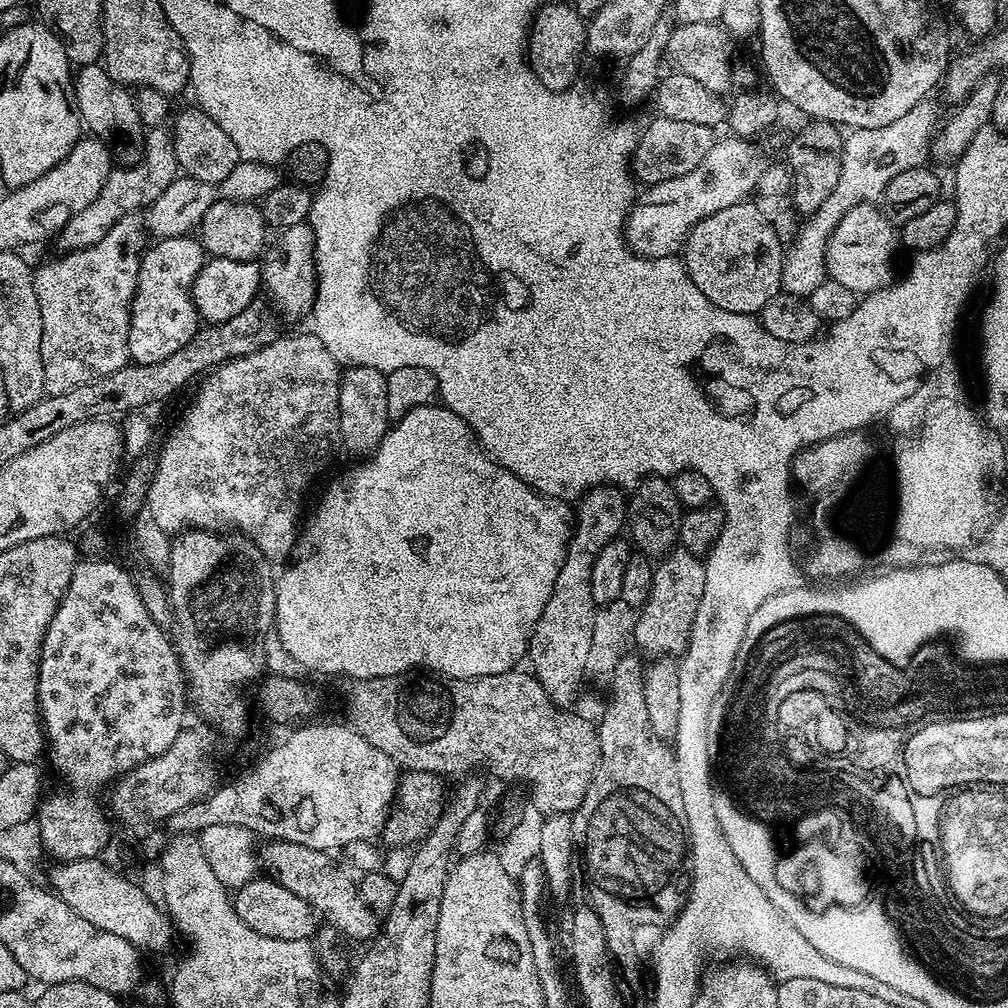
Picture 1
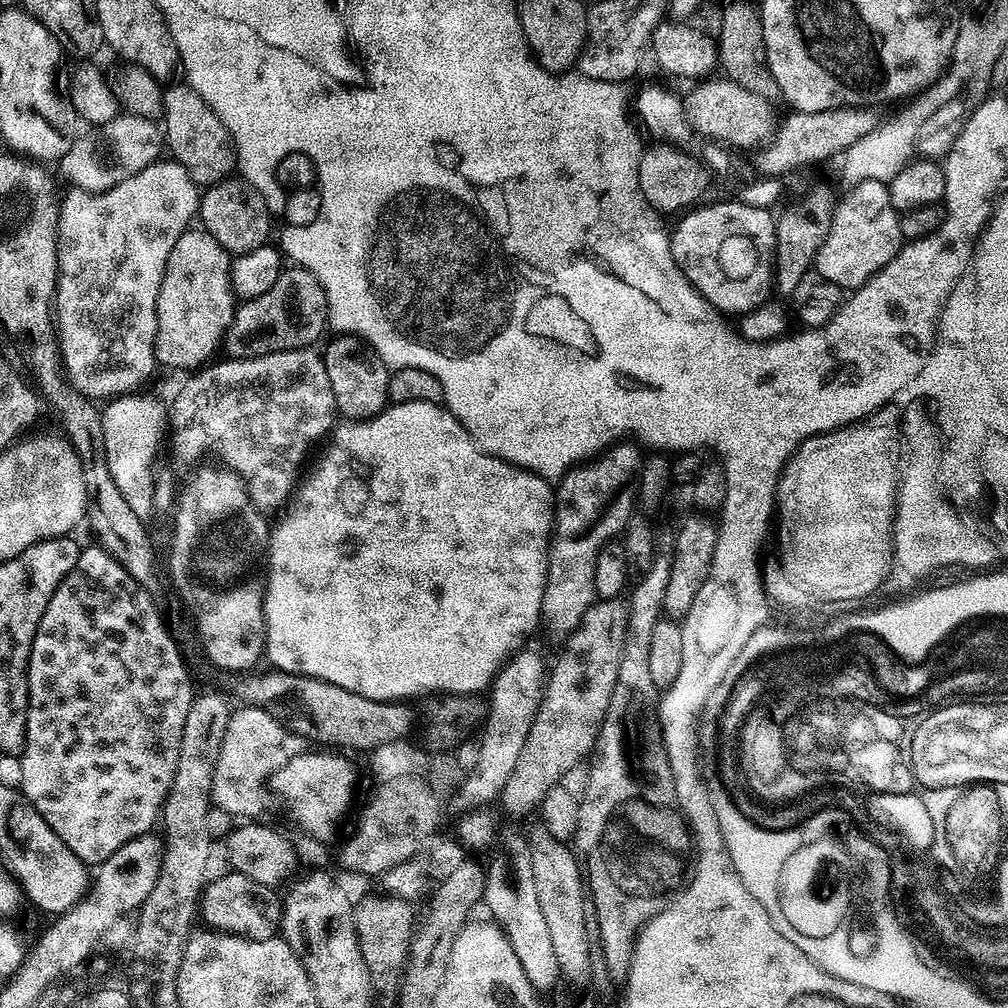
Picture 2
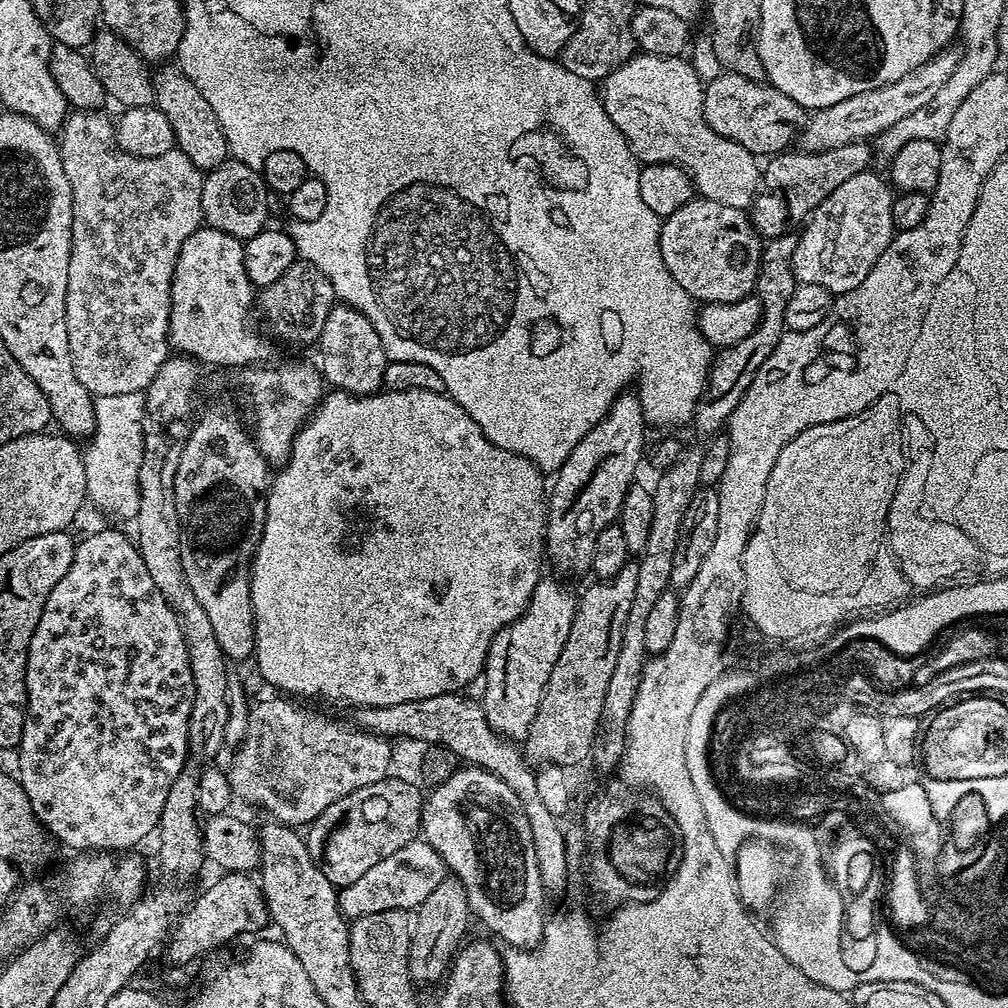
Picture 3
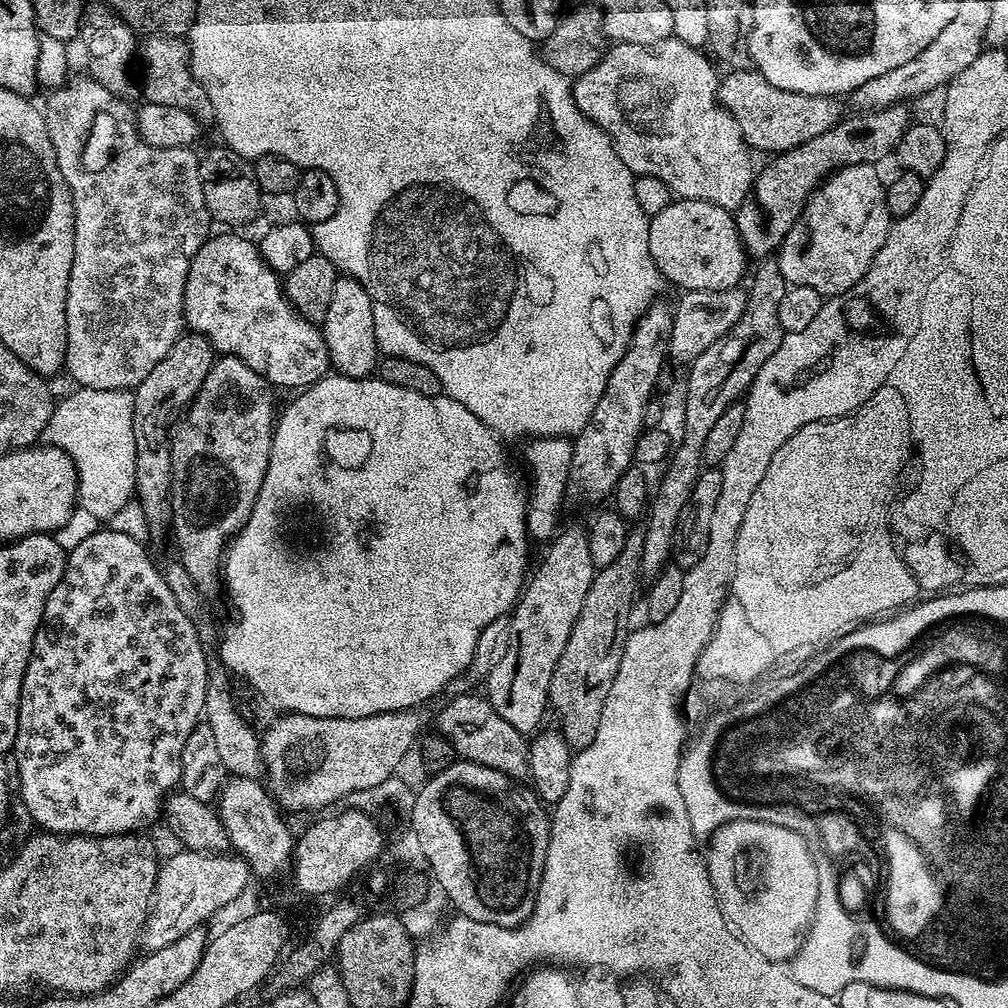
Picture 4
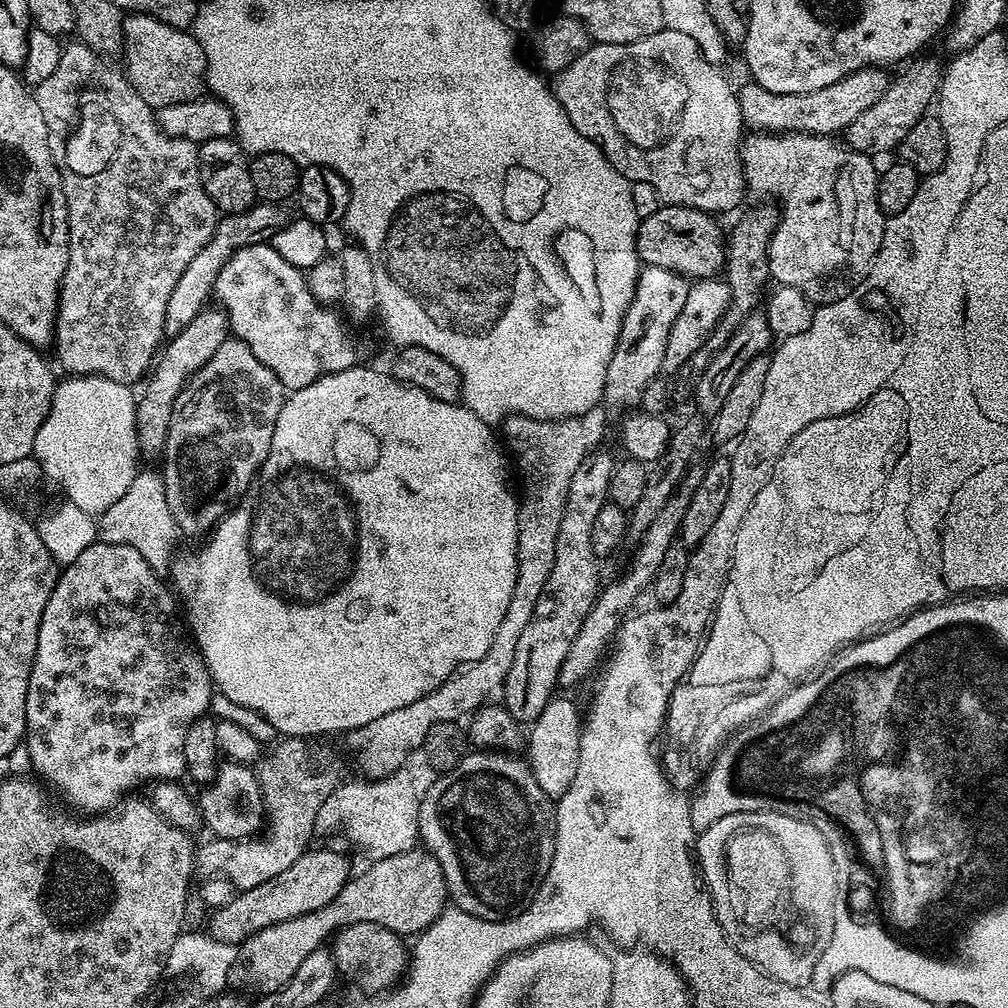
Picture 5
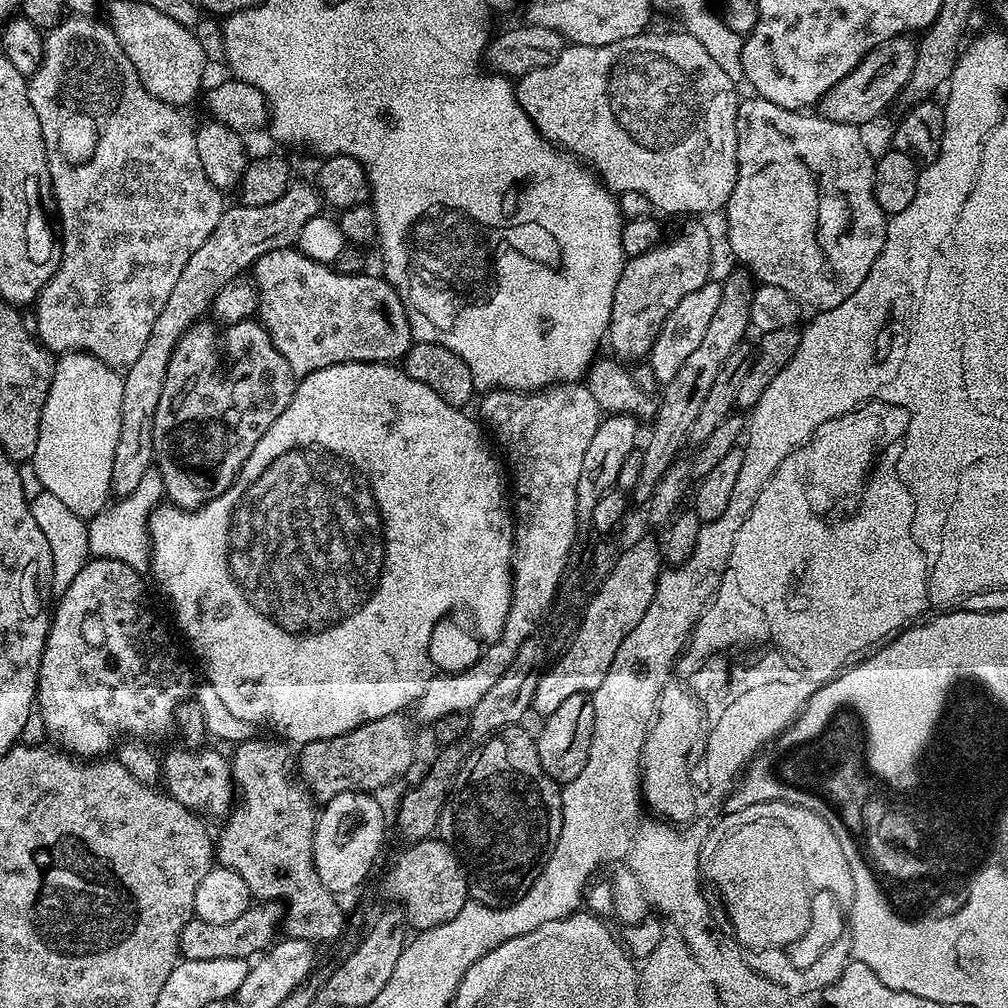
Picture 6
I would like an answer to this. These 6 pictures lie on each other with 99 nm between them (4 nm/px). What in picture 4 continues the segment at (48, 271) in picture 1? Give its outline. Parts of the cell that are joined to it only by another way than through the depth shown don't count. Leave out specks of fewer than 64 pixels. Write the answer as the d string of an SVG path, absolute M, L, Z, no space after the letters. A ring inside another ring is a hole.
M83 74L77 80L69 79L67 82L61 83L60 88L48 100L48 108L46 107L46 119L48 126L84 126L78 130L76 136L72 136L74 140L80 140L82 134L86 132L86 122L90 120L90 114L94 112L94 108L108 108L108 110L116 110L120 108L122 116L122 134L124 134L124 142L120 140L118 146L114 148L110 162L106 166L104 172L94 174L94 176L80 176L82 172L74 170L76 168L76 159L78 159L78 148L76 150L64 150L64 142L68 138L66 132L48 132L52 139L52 145L56 151L56 161L62 170L62 178L68 183L68 188L72 191L72 205L76 211L74 218L74 262L70 270L70 282L68 283L68 293L66 294L66 358L64 359L64 368L77 381L75 382L82 388L93 388L94 390L134 390L141 382L142 378L146 378L146 374L150 374L150 370L154 370L154 366L158 366L158 362L162 362L162 358L166 358L166 353L170 351L170 346L174 346L174 342L182 335L182 325L184 324L184 287L188 281L188 271L190 270L190 262L194 258L194 254L204 244L210 235L210 217L208 207L206 206L206 198L204 197L204 183L200 177L200 161L199 155L195 156L192 148L159 148L158 146L150 146L140 137L140 130L136 113L133 105L127 100L123 100L120 96L110 94L110 90L106 90L106 86L102 86L99 82L92 79L91 75Z

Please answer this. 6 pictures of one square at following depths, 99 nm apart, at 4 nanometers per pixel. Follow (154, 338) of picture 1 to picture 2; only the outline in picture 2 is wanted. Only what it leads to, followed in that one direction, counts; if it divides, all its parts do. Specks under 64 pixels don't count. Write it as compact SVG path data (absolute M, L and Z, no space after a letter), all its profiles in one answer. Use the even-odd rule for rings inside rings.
M192 226L174 242L156 302L156 362L168 368L199 369L224 338L234 311L230 253L203 227Z

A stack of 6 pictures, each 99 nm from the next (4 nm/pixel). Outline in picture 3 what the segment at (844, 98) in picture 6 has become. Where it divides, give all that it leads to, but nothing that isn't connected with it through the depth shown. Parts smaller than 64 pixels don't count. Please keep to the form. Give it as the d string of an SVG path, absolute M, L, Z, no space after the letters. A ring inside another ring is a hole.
M721 71L719 75L709 79L704 90L704 117L714 131L738 142L757 158L771 158L799 137L806 112L794 98L764 80L742 78L737 72Z

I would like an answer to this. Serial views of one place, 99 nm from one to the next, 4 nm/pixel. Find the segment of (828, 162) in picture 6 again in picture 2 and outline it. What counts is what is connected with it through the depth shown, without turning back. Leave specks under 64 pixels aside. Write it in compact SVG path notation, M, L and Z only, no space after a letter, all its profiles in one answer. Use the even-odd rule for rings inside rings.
M867 180L861 184L853 184L847 189L845 196L839 197L834 218L830 222L830 234L826 234L826 242L818 250L814 261L815 271L820 271L819 279L829 284L836 284L845 290L861 288L871 276L883 272L886 262L898 254L902 237L900 235L900 216L890 202L887 183L883 180Z

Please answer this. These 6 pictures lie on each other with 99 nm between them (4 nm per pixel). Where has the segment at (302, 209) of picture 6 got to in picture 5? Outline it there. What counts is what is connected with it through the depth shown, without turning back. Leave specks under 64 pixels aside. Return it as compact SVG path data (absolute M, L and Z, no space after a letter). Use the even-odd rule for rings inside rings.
M257 202L244 212L224 214L219 217L216 233L212 235L210 242L206 242L206 246L202 246L202 250L198 250L198 254L194 254L194 259L186 266L186 270L182 270L182 278L178 278L178 286L174 286L174 291L170 294L170 302L166 302L165 337L174 337L180 330L190 326L193 318L206 307L213 293L212 286L216 276L239 248L245 248L247 244L267 241L276 229L284 227L286 216L283 216L278 209L280 208L275 203Z

